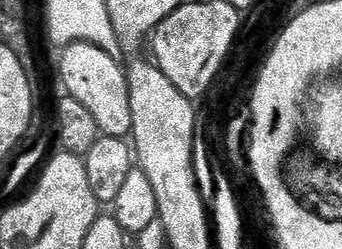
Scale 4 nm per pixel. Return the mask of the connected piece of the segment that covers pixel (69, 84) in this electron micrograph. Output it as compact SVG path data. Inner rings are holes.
M78 42L61 51L60 74L69 97L89 109L98 122L102 136L125 139L132 131L128 78L123 65L108 56L104 50L86 42Z

